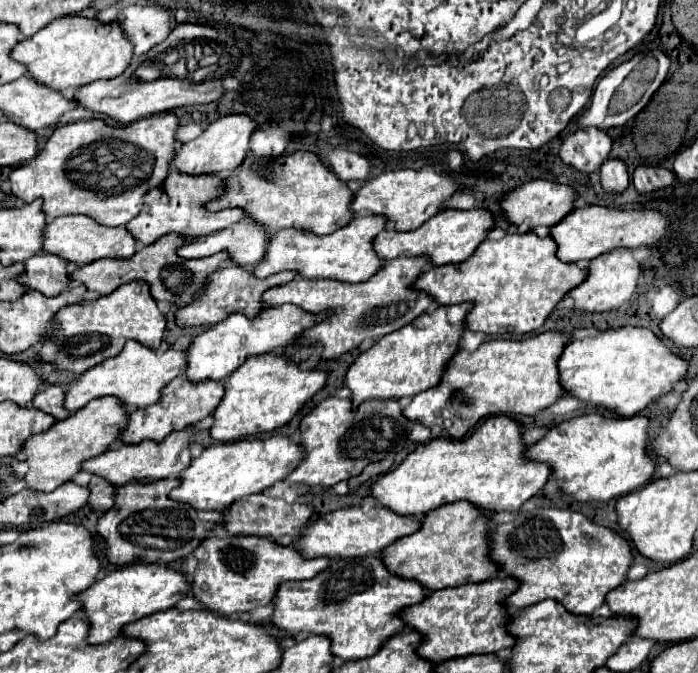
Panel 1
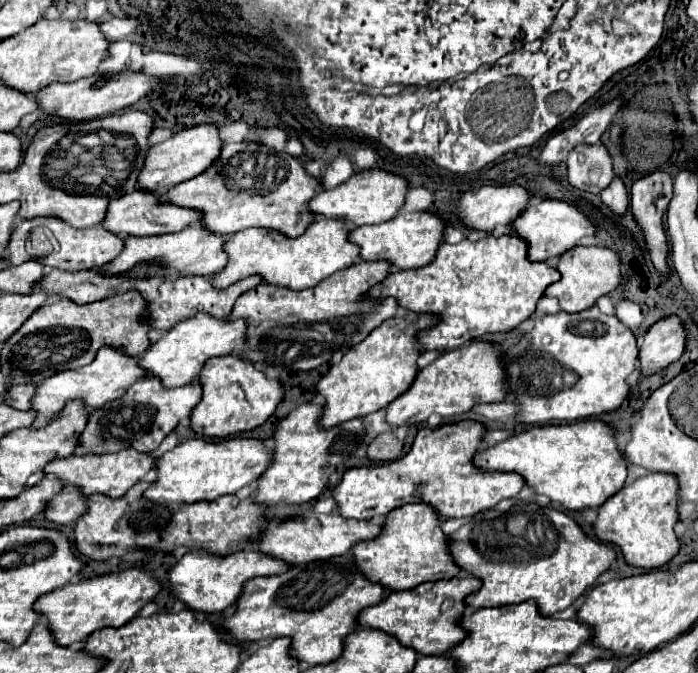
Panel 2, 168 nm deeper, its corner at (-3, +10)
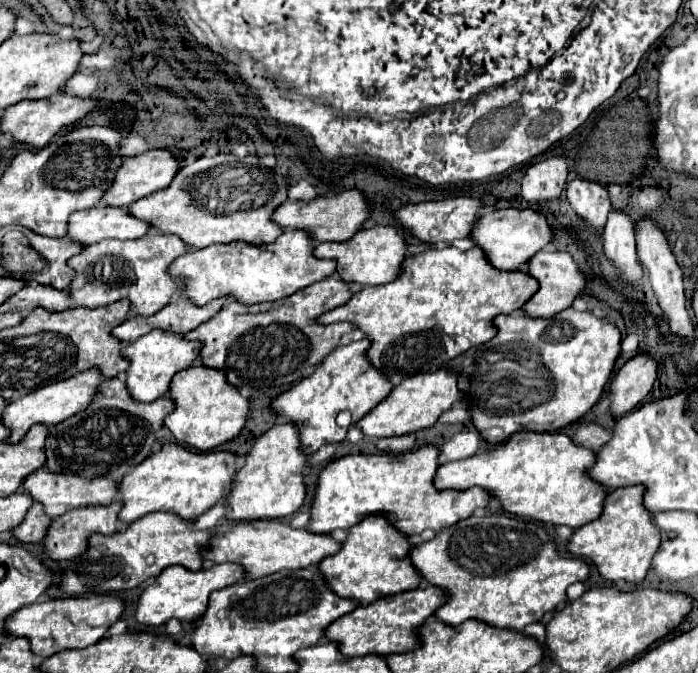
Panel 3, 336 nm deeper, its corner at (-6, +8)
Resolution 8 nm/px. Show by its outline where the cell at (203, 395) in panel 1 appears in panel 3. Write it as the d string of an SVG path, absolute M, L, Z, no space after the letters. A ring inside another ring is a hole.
M105 379L101 383L101 395L85 411L49 427L49 439L45 443L47 463L51 471L77 473L83 477L93 475L117 475L119 467L135 467L151 455L151 447L157 441L157 431L163 429L165 417L175 409L173 399L161 397L153 403L139 403L129 395L129 389L119 379Z

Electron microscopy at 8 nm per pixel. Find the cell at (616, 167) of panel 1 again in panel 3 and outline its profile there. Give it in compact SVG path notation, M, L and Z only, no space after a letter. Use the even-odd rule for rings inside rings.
M623 209L609 211L603 239L605 239L605 253L619 267L621 279L637 285L641 281L643 271L637 265L633 221L629 219L629 215Z

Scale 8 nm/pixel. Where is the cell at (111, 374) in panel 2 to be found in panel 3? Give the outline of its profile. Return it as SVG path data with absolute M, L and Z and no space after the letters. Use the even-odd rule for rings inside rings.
M93 367L85 373L73 375L69 379L63 381L55 381L51 385L45 385L25 397L21 397L19 401L9 403L9 409L5 409L3 421L5 425L11 427L11 437L9 443L17 443L23 439L23 435L29 431L31 425L35 423L45 423L45 425L53 425L53 423L61 423L63 419L69 419L73 415L77 415L77 411L85 411L85 407L89 407L89 403L93 403L93 399L97 399L99 395L99 385L103 383L103 375L99 371L99 367Z

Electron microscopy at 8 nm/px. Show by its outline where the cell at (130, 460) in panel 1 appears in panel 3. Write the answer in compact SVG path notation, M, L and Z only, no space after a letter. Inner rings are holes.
M39 469L25 479L23 487L35 501L43 503L45 513L49 517L57 517L57 515L63 515L65 511L81 507L81 505L91 505L91 503L109 505L109 503L113 503L115 493L119 491L119 481L115 481L107 475L97 475L95 479L85 479L85 477L73 475L73 473L53 473L49 469Z

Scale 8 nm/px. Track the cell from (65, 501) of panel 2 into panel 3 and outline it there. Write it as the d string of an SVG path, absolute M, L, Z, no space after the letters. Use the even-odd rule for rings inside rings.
M37 501L31 509L29 509L29 513L27 513L27 517L23 519L23 523L21 523L21 527L17 527L17 529L13 529L13 535L21 541L21 543L25 543L25 545L29 545L29 543L41 543L43 539L45 539L45 535L47 535L47 525L51 523L53 519L43 511L43 505Z

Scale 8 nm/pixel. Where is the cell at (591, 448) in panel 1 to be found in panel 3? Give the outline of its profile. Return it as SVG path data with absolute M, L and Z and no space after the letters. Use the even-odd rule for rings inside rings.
M519 431L491 451L443 463L435 485L437 489L469 489L477 485L501 499L503 511L511 515L577 529L597 519L605 507L607 489L589 475L593 463L597 463L597 453L575 443L565 433Z

